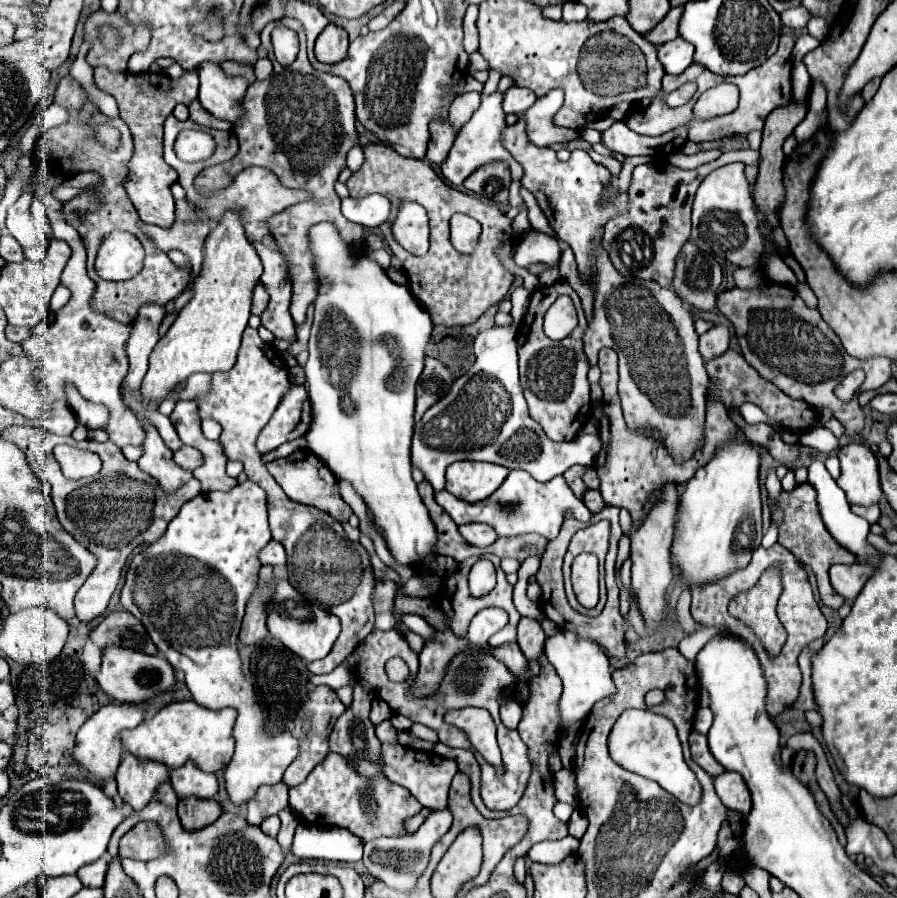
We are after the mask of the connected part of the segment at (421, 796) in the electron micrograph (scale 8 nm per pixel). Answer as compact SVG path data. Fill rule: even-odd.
M384 744L382 746L382 760L384 760L384 776L390 782L408 788L410 794L416 800L420 800L420 804L424 804L424 808L430 808L430 810L444 810L446 808L448 788L450 788L454 774L458 772L456 760L442 758L434 752L416 752L412 748L404 748L400 744L398 746Z

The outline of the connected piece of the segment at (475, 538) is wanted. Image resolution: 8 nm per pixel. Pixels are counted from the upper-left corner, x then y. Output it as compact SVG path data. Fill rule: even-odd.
M480 522L462 524L460 526L460 534L474 546L490 546L496 540L494 528L488 526L488 524L480 524Z

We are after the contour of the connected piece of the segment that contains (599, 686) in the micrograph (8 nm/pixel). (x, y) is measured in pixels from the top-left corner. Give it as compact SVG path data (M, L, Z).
M558 632L546 640L544 652L564 684L564 694L560 700L560 714L562 714L564 730L568 730L580 718L586 718L588 712L592 710L594 702L616 694L616 686L612 682L610 660L608 660L606 652L602 650L602 646L596 644L594 640L580 638L574 632Z

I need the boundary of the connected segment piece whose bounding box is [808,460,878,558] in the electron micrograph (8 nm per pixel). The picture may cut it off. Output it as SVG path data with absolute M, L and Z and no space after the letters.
M814 460L814 462L810 464L808 472L810 472L810 474L808 474L808 482L810 482L810 484L816 488L816 492L818 492L818 506L820 506L820 512L824 512L822 520L824 520L828 532L834 536L834 540L836 540L838 544L842 544L844 548L854 550L854 554L856 554L858 558L878 556L878 552L876 552L872 546L868 546L866 540L864 540L864 538L866 538L866 526L870 526L870 524L868 524L864 518L860 518L860 516L856 516L856 514L850 512L850 504L848 504L844 492L838 488L838 484L836 484L836 482L832 480L832 476L828 474L824 462Z

